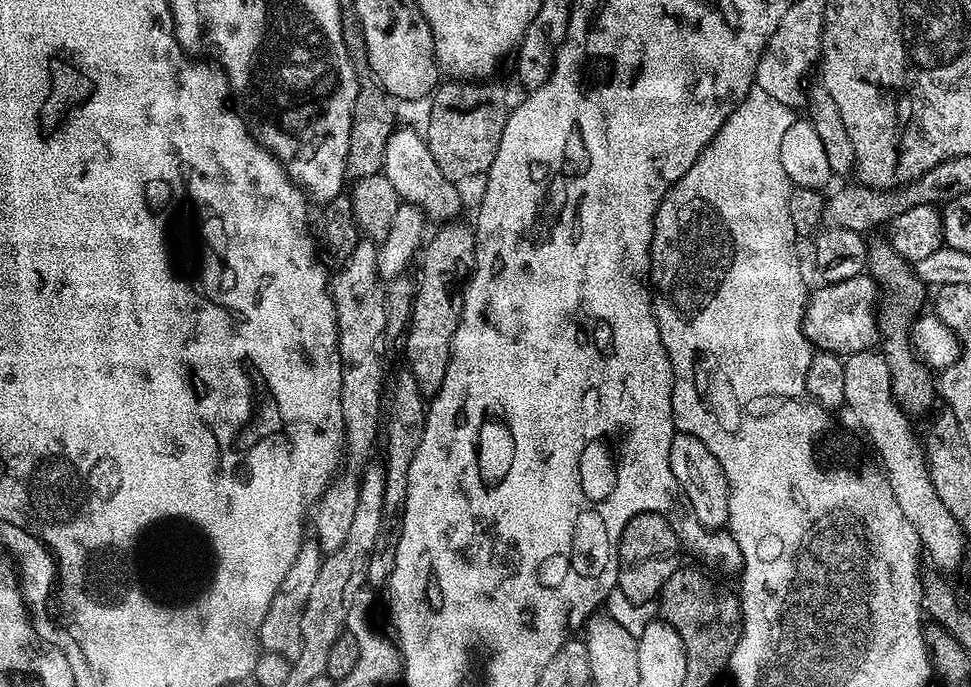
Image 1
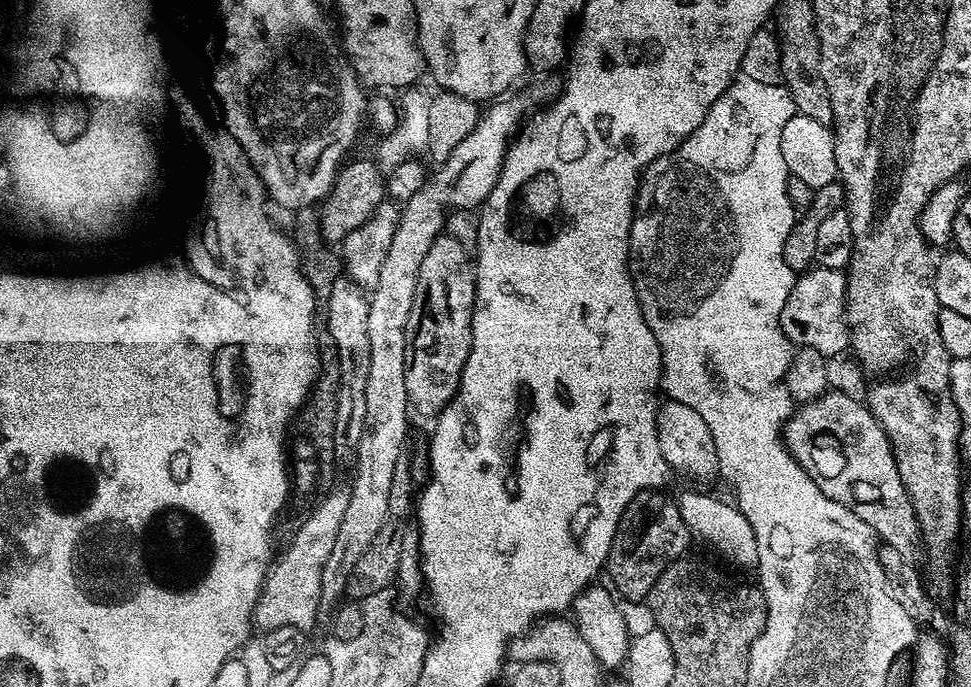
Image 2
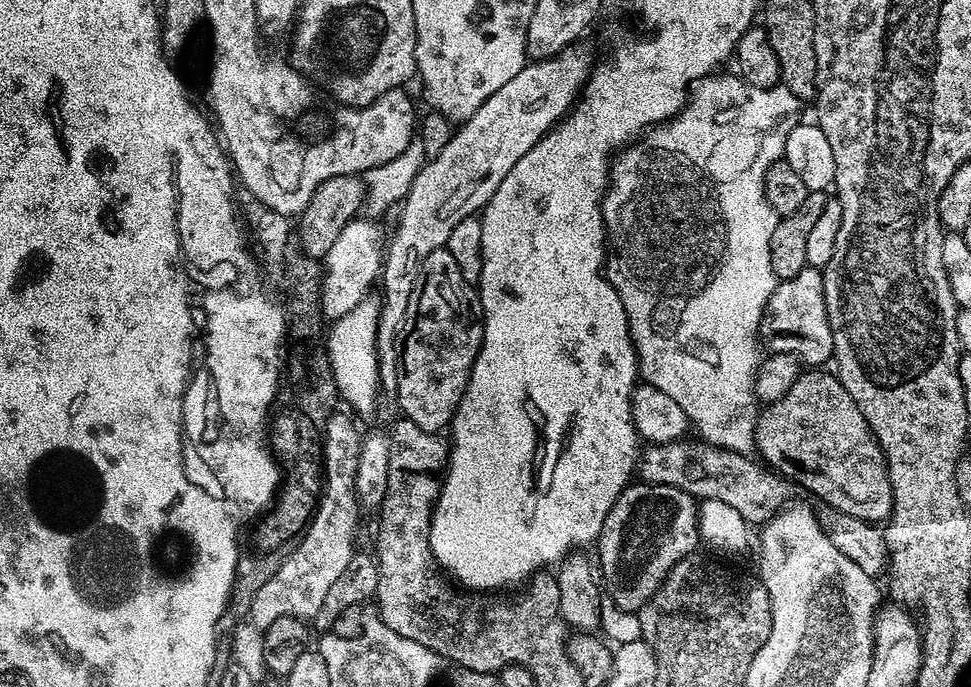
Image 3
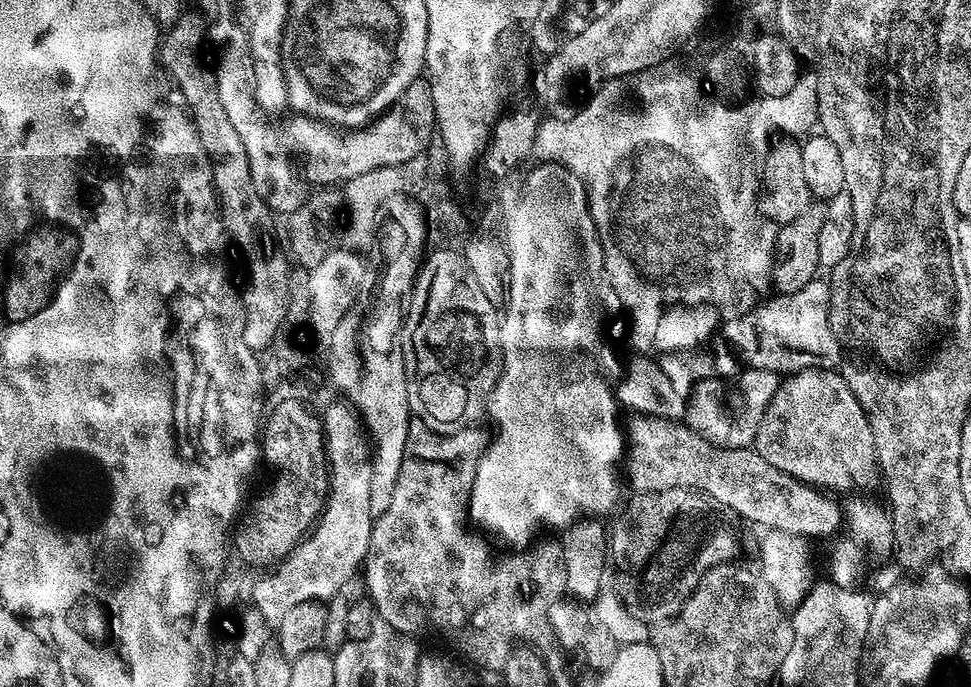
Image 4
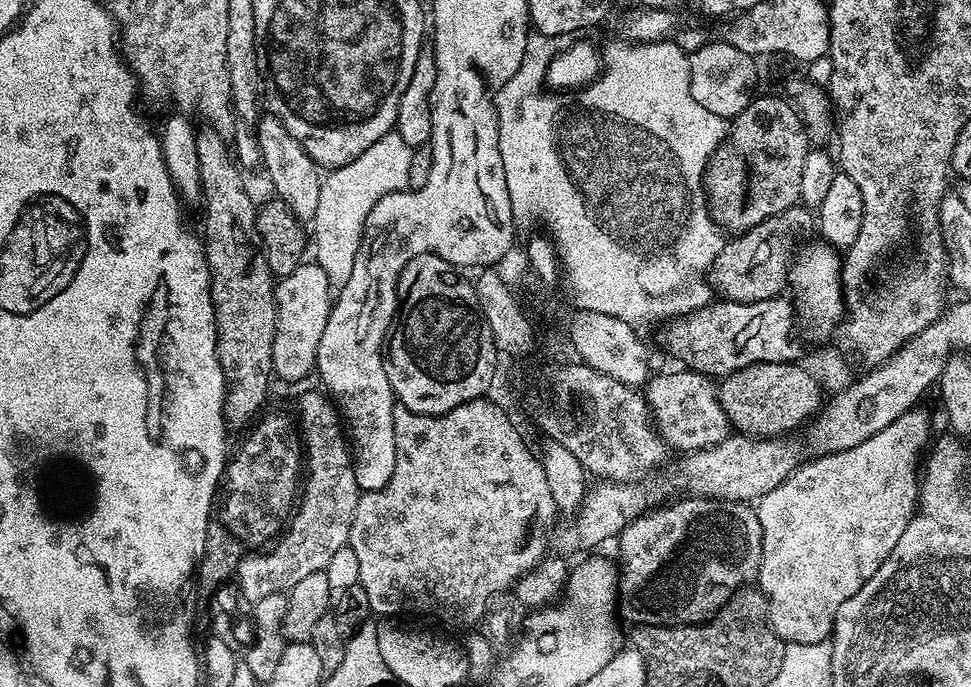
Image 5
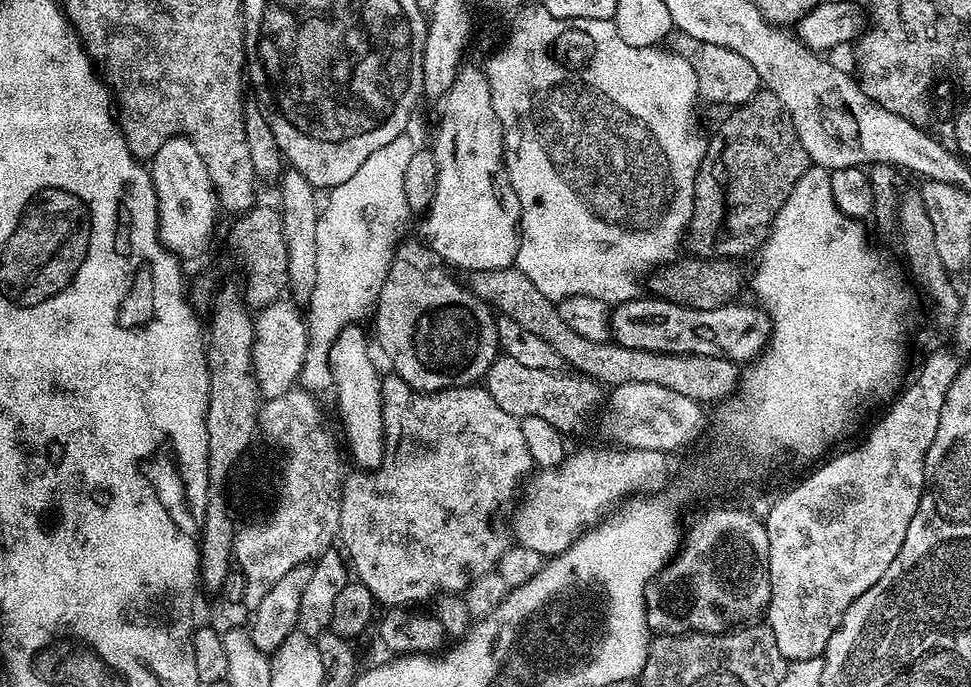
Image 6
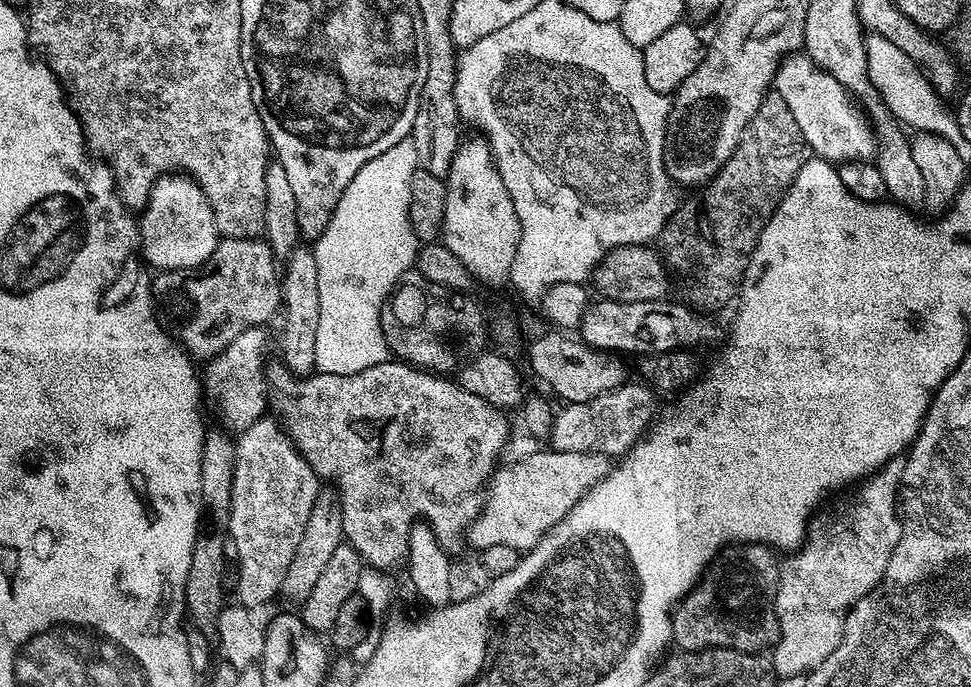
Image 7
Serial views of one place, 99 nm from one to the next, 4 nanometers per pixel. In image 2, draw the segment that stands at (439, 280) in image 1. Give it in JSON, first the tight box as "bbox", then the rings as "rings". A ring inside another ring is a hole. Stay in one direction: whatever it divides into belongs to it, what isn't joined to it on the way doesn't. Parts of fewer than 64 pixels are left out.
{"bbox":[406,234,476,418],"rings":[[[441,234],[439,238],[434,242],[434,246],[430,246],[430,250],[426,254],[425,261],[422,262],[422,270],[418,274],[418,290],[414,294],[414,306],[410,310],[410,322],[408,323],[408,349],[406,350],[406,390],[408,391],[408,403],[410,405],[411,411],[413,413],[416,412],[420,416],[429,416],[429,418],[435,418],[439,416],[440,412],[443,411],[444,407],[450,403],[450,401],[456,399],[456,392],[460,388],[460,379],[462,378],[462,372],[464,367],[466,366],[466,358],[470,354],[470,350],[472,349],[472,310],[476,307],[476,269],[474,267],[473,257],[470,255],[468,257],[468,252],[464,249],[464,244],[460,240],[455,240],[454,237],[448,236],[449,234]]]}

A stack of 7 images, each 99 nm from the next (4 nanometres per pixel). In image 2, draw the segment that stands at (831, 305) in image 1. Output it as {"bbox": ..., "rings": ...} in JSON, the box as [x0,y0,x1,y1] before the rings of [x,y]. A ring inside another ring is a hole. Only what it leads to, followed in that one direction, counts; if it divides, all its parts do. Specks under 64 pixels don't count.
{"bbox":[780,266,849,358],"rings":[[[812,266],[801,271],[792,283],[786,306],[780,315],[780,328],[793,345],[818,350],[825,358],[836,358],[849,347],[846,323],[846,276],[839,268]]]}

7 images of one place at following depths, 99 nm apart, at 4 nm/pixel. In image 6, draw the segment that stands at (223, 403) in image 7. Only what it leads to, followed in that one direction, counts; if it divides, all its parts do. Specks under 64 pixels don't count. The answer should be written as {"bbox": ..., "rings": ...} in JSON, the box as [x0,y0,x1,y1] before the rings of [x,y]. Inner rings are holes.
{"bbox":[252,298,308,401],"rings":[[[281,298],[259,309],[255,322],[252,369],[256,372],[256,384],[260,387],[261,397],[267,401],[297,387],[308,350],[308,321],[299,303]]]}

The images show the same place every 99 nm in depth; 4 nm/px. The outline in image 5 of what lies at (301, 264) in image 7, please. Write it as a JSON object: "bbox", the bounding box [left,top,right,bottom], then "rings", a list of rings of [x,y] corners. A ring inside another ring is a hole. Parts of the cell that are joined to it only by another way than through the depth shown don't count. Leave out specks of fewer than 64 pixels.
{"bbox":[256,114,321,222],"rings":[[[264,114],[259,117],[256,137],[260,146],[261,163],[270,178],[277,199],[286,202],[288,208],[301,222],[310,222],[316,216],[321,193],[321,173],[301,144],[286,130],[277,116]]]}

